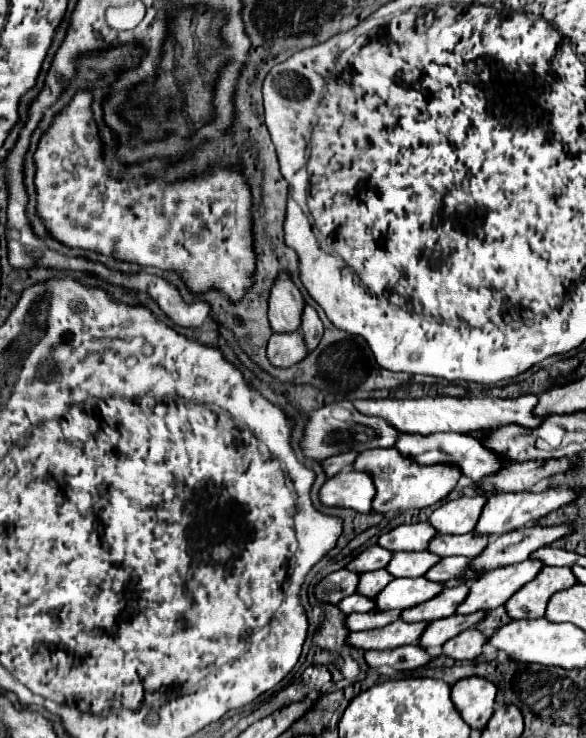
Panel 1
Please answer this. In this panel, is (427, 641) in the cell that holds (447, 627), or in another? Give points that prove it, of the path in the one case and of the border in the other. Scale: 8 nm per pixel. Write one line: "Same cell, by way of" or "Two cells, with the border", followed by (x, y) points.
Same cell, by way of (438, 638)

